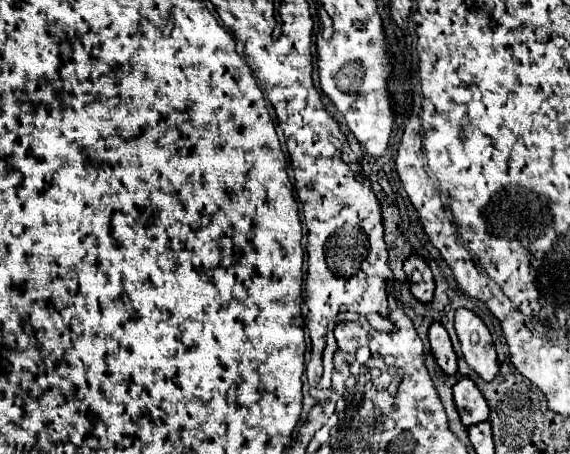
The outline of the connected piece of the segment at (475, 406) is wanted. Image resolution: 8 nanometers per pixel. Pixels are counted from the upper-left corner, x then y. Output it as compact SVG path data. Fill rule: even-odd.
M461 378L453 386L453 400L465 426L473 426L489 418L489 404L471 378Z

